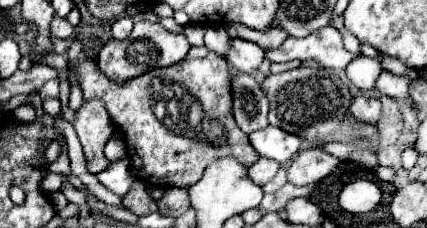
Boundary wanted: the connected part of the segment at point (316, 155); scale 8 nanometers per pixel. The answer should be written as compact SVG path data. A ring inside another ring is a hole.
M321 148L301 150L287 168L287 180L295 186L309 186L317 184L325 176L329 176L341 160L323 152Z

